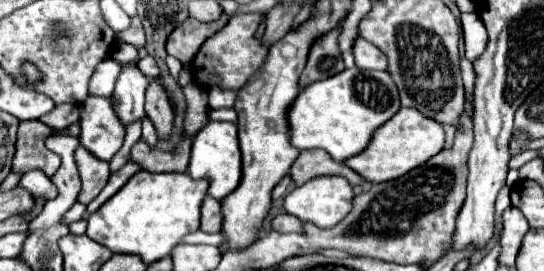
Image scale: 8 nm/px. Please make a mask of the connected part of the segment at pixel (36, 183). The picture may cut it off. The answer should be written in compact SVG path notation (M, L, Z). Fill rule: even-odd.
M32 169L26 175L22 175L20 183L24 189L28 189L32 195L44 195L44 197L52 197L56 193L56 189L52 189L50 179L40 171L40 169Z

